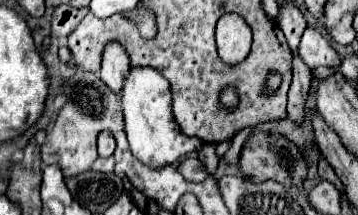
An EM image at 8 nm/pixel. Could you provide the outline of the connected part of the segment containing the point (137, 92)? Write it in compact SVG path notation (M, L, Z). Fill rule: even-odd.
M131 67L129 77L125 79L125 87L121 91L121 105L125 111L125 133L131 147L131 153L139 157L151 169L161 169L177 163L183 155L201 151L203 143L195 137L187 137L175 125L175 117L171 111L171 91L165 77L161 77L151 67Z

